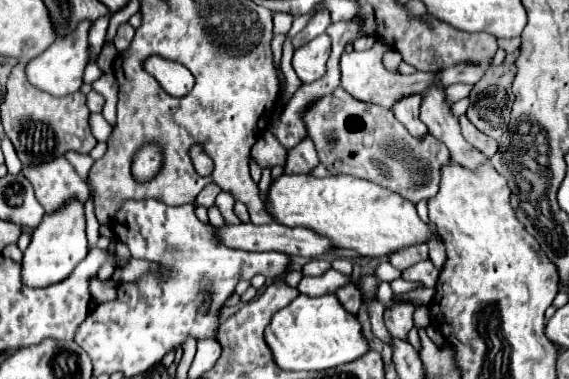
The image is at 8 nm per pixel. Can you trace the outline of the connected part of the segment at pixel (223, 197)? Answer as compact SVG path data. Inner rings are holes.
M221 191L215 199L215 205L219 208L228 226L241 223L233 211L234 203L235 199L232 197L232 194L226 191Z

